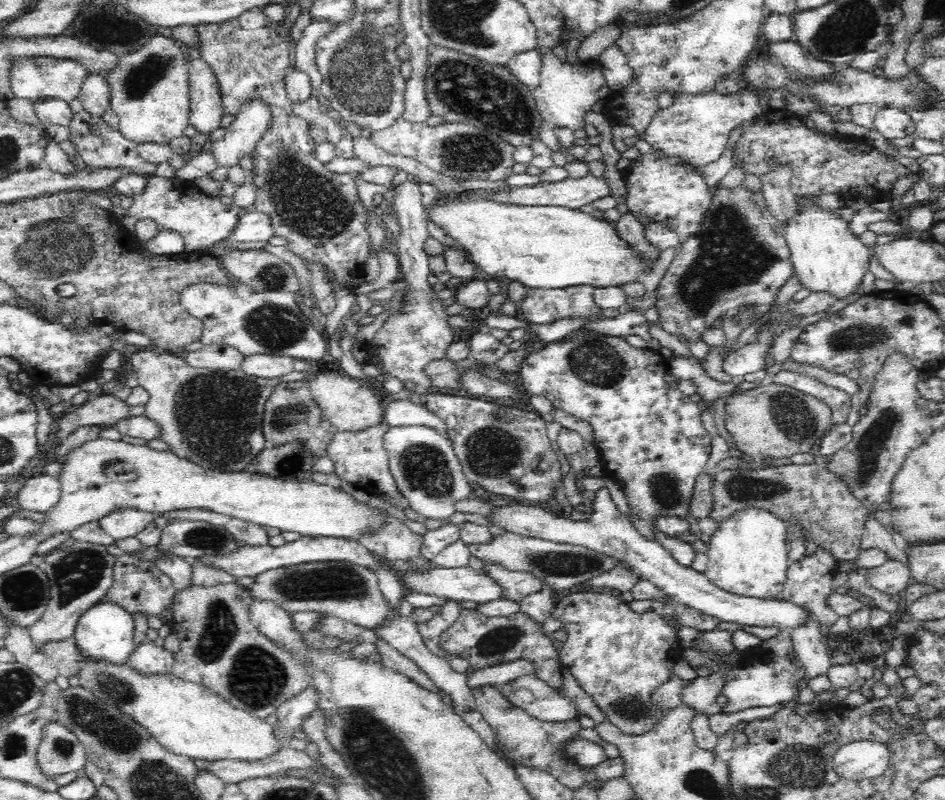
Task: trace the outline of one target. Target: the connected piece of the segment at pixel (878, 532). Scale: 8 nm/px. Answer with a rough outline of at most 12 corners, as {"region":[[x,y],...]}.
{"region":[[870,517],[861,534],[859,552],[876,548],[889,560],[909,564],[888,529]]}

